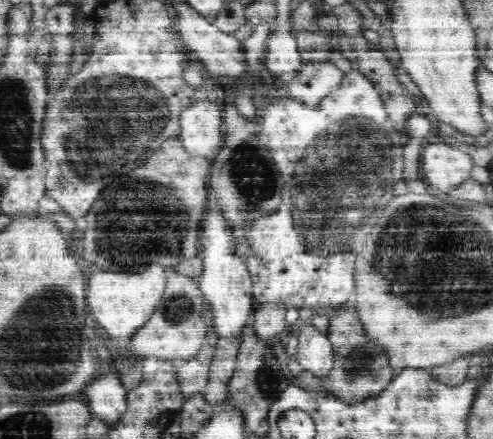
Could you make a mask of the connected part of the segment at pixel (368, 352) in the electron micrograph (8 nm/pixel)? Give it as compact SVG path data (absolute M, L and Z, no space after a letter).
M346 312L341 315L335 313L330 317L328 337L334 346L334 363L329 374L319 376L315 374L300 374L294 381L307 389L323 389L328 394L338 398L347 405L366 401L369 397L375 397L391 380L391 376L397 371L387 365L387 359L381 356L381 352L375 348L375 344L365 340L365 333L361 329L356 312Z

